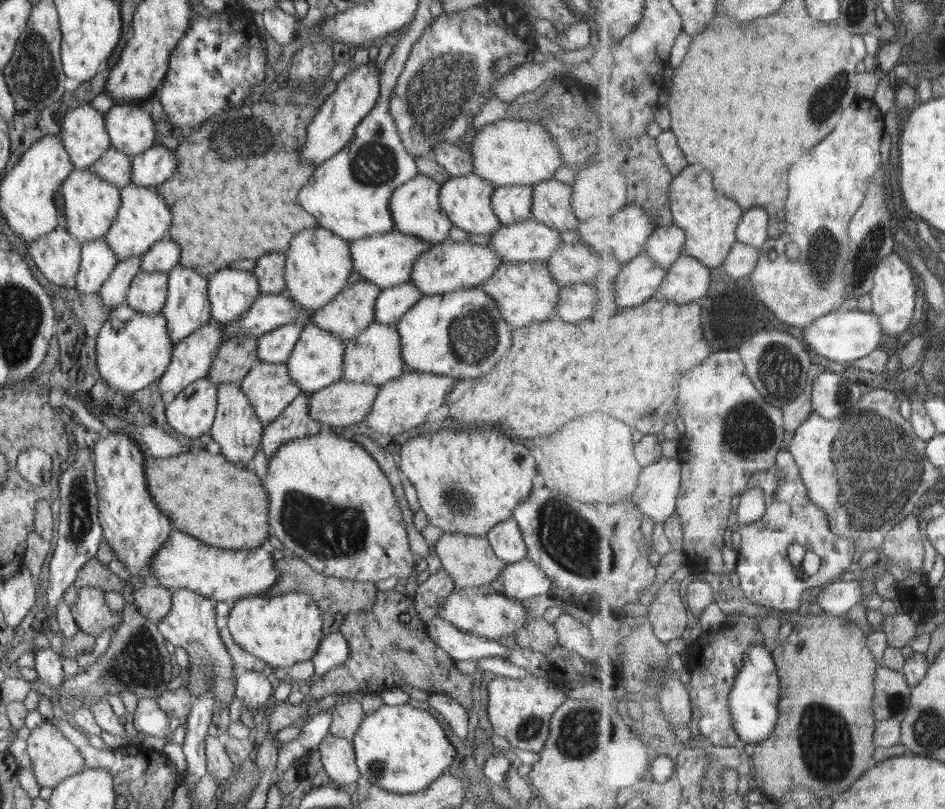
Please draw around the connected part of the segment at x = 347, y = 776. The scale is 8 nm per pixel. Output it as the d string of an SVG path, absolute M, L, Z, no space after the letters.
M328 734L318 746L323 774L327 781L344 787L363 783L355 761L353 742Z

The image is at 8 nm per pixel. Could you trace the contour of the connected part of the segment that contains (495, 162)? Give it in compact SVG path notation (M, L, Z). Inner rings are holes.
M507 118L486 124L477 130L470 146L472 154L472 173L484 178L492 186L506 185L535 185L539 182L552 179L558 167L562 166L562 154L558 146L554 146L553 139L542 126L535 126L529 121Z

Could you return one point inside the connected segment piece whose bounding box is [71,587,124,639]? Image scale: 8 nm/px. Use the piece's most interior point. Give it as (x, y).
(92, 614)

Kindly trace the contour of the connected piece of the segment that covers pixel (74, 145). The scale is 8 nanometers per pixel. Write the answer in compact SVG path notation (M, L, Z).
M89 103L65 115L60 130L61 144L70 156L74 170L94 164L111 147L105 123L104 114Z

